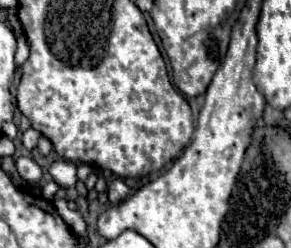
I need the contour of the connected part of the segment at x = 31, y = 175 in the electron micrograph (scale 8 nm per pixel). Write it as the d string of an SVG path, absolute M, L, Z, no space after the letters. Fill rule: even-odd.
M18 158L16 160L16 168L18 171L18 174L26 180L26 182L38 182L40 178L42 178L42 170L40 170L40 166L32 160L32 158Z

